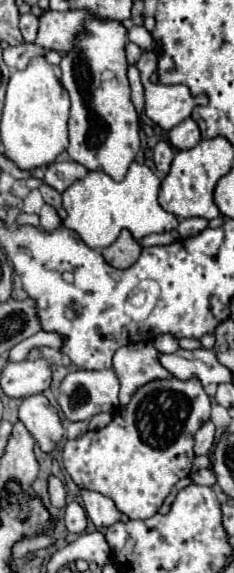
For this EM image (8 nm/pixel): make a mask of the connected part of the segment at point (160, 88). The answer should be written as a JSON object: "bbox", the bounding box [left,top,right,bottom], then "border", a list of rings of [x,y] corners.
{"bbox":[143,78,208,132],"border":[[[143,78],[145,86],[145,114],[161,126],[165,132],[175,128],[181,120],[191,116],[197,105],[206,105],[208,97],[201,94],[195,98],[189,94],[187,86],[165,86]]]}

